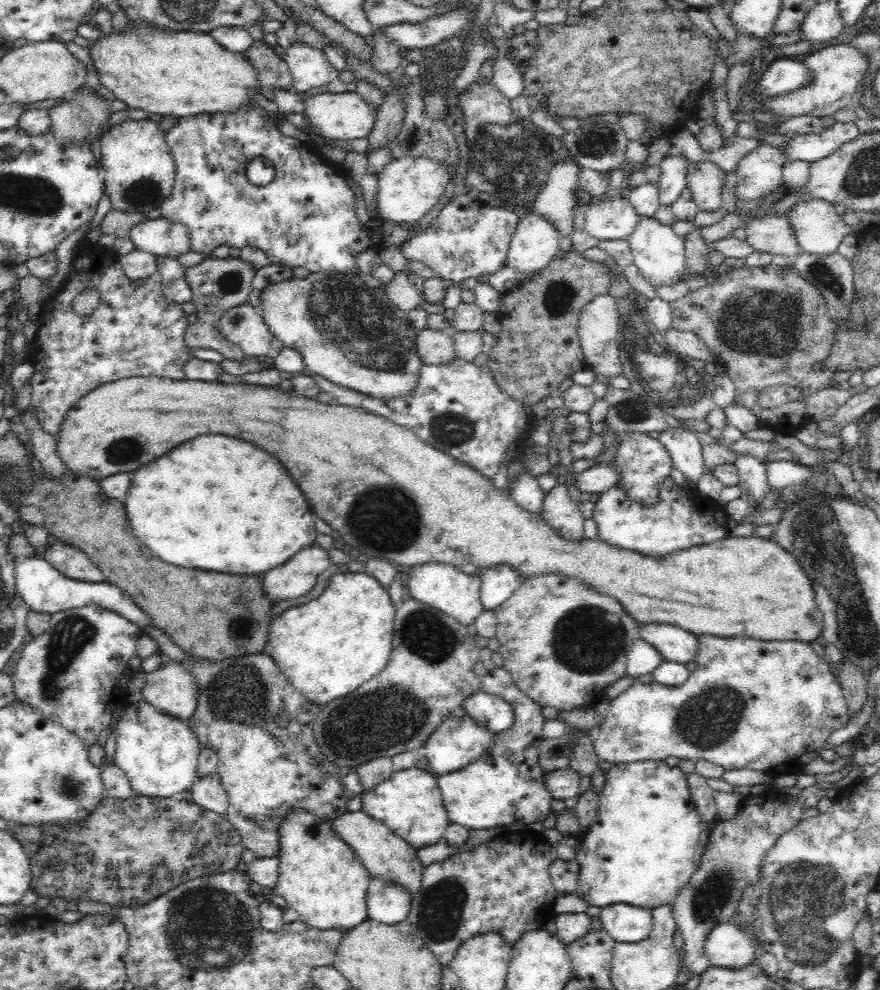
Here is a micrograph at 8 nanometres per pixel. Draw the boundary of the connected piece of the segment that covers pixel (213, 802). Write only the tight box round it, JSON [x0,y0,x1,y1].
[191,773,229,816]

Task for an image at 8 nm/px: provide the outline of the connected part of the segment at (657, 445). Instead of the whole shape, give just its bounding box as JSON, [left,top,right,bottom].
[606,432,673,505]

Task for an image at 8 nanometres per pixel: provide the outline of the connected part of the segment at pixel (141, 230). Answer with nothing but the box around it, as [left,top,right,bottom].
[129,216,190,258]

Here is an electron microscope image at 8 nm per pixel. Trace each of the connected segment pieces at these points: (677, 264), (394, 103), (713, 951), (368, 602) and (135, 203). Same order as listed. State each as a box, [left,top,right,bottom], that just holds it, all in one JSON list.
[[628,216,687,286],[365,91,404,156],[704,921,755,968],[266,571,397,705],[101,119,175,214]]

